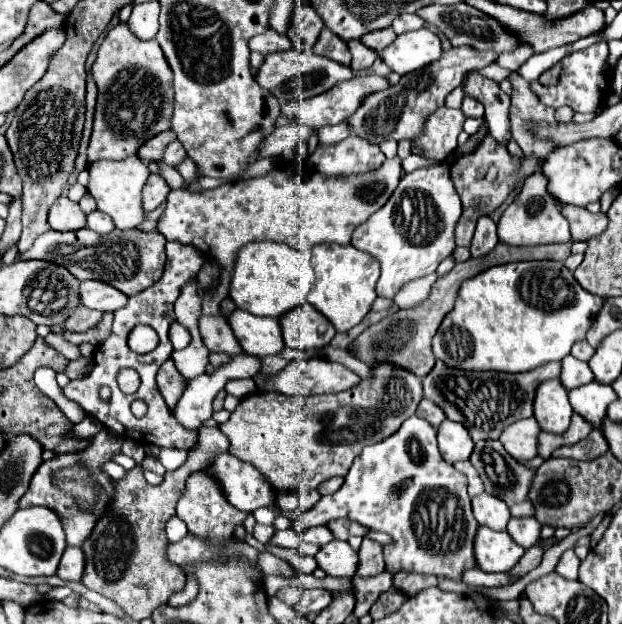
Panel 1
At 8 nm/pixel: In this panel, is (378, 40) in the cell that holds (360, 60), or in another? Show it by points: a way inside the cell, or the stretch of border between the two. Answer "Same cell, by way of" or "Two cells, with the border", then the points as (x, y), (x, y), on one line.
Two cells, with the border (360, 39), (368, 48), (371, 48), (374, 52), (376, 52), (378, 58)

